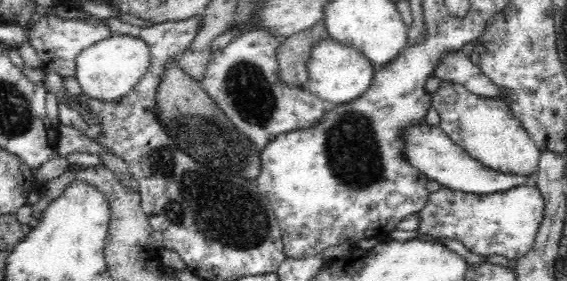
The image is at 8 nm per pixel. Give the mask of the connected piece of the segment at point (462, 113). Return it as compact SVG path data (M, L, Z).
M441 81L432 94L432 108L440 116L438 125L445 131L445 135L487 169L524 176L538 172L542 150L537 148L532 137L516 119L515 112L503 100L477 96L463 84Z

